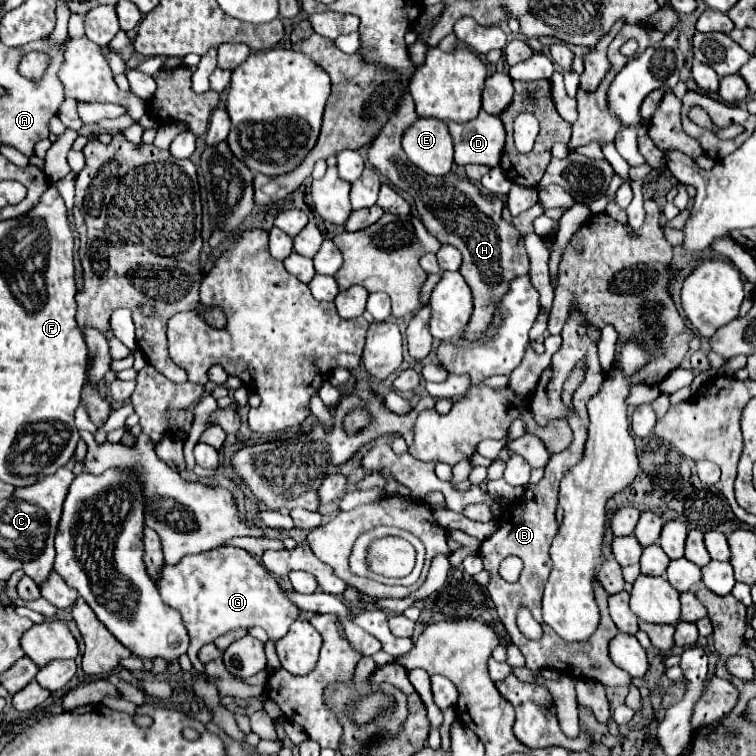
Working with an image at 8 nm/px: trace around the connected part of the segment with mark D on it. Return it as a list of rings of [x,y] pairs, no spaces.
[[[479,112],[477,118],[457,124],[449,122],[449,132],[455,142],[455,162],[467,164],[487,164],[497,166],[505,146],[503,122],[487,112]]]

